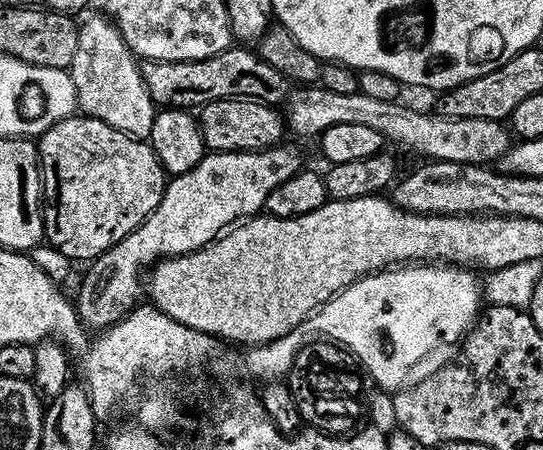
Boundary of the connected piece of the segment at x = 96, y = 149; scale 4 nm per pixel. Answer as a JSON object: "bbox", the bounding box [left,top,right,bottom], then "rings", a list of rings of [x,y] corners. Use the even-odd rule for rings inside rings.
{"bbox":[47,118,167,262],"rings":[[[74,118],[65,121],[63,124],[58,124],[52,132],[48,133],[47,140],[50,140],[53,144],[61,144],[57,148],[57,209],[51,212],[47,220],[47,240],[56,251],[60,252],[70,262],[76,262],[76,260],[96,262],[100,256],[106,256],[112,248],[119,246],[129,236],[140,231],[161,207],[167,189],[167,173],[164,166],[159,162],[159,158],[153,152],[152,144],[143,140],[132,140],[130,136],[124,136],[121,132],[116,132],[114,128],[102,126],[93,118],[85,118],[85,121],[81,121],[81,118]]]}

